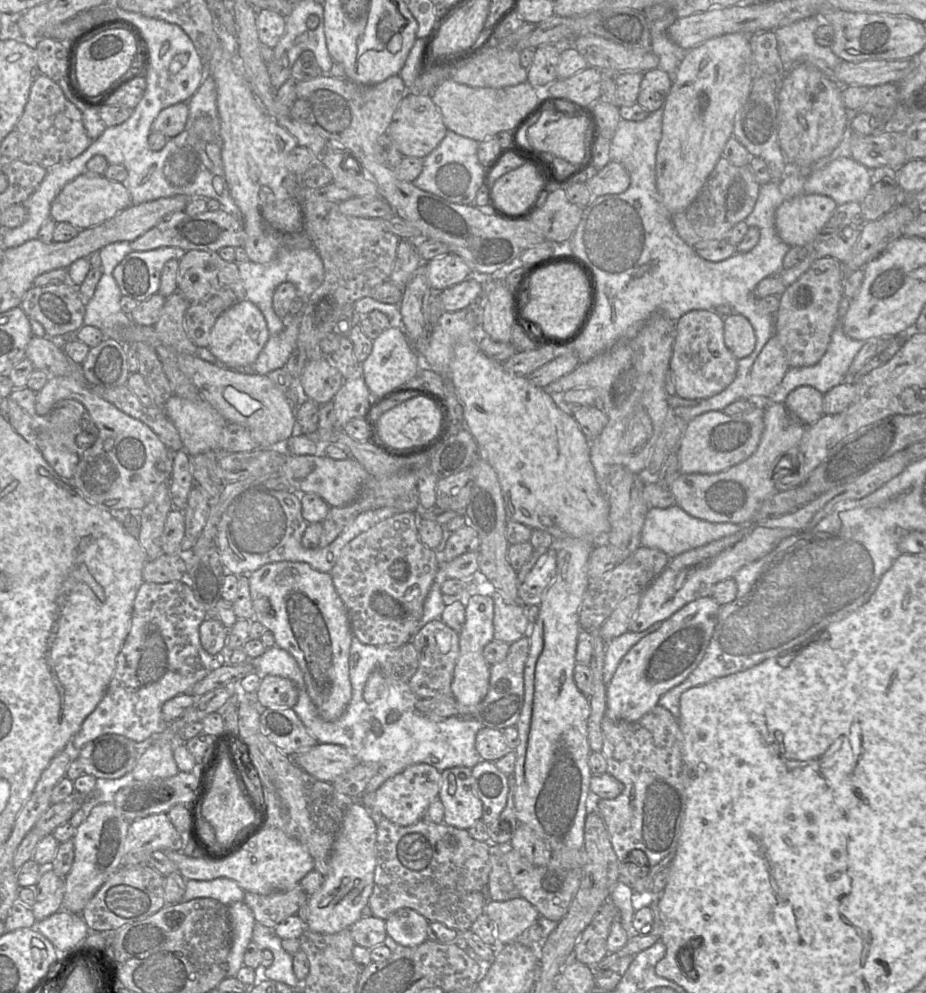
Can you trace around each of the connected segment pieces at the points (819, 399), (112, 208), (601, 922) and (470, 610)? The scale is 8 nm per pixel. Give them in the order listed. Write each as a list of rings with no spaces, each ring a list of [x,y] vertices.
[[[800,386],[788,394],[784,405],[804,425],[810,426],[824,415],[823,396],[811,386]]]
[[[86,172],[63,187],[51,204],[50,215],[57,223],[69,222],[79,230],[83,230],[113,218],[130,205],[132,205],[131,195],[125,183]]]
[[[608,899],[582,933],[574,949],[574,959],[594,967],[608,954],[607,939],[613,921],[619,921],[619,911]]]
[[[474,594],[465,606],[465,622],[459,633],[459,657],[454,669],[451,691],[459,706],[459,716],[470,716],[472,709],[489,689],[490,664],[483,656],[484,647],[494,640],[494,601],[490,595]]]

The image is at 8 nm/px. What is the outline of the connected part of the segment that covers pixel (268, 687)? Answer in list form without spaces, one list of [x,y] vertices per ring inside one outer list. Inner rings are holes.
[[[265,675],[262,676],[255,695],[261,708],[293,708],[298,701],[299,689],[288,678]]]

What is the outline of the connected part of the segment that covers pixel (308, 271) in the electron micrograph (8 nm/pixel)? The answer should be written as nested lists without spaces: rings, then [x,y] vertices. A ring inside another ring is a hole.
[[[281,246],[276,256],[268,263],[259,264],[250,260],[237,263],[240,278],[245,288],[245,298],[255,304],[265,317],[270,335],[276,335],[284,329],[284,323],[273,310],[273,295],[283,282],[291,282],[297,289],[297,297],[306,304],[310,295],[323,283],[324,264],[314,247],[308,249]]]

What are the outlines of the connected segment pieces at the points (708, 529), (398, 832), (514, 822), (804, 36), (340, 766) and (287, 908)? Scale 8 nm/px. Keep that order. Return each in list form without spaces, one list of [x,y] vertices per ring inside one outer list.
[[[673,505],[665,509],[650,507],[641,531],[641,545],[659,549],[665,552],[670,558],[674,558],[683,552],[733,535],[739,532],[743,526],[734,523],[711,523],[700,520],[687,514],[678,505]]]
[[[387,818],[377,825],[376,867],[373,891],[369,906],[374,917],[388,919],[401,908],[410,908],[429,922],[440,922],[457,932],[471,929],[476,919],[484,913],[488,901],[487,887],[491,863],[489,843],[473,839],[467,830],[447,824],[419,820],[409,826],[400,826]]]
[[[513,775],[507,777],[509,786],[507,804],[499,817],[488,826],[490,842],[493,844],[510,843],[519,825],[514,802],[516,783]]]
[[[812,16],[774,31],[786,74],[804,59],[821,59],[832,69],[842,61],[831,47],[820,46],[816,42],[815,31],[821,22],[819,16]]]
[[[317,743],[305,752],[292,755],[291,759],[308,774],[328,783],[359,763],[343,746],[325,743]]]
[[[299,883],[289,891],[269,895],[245,892],[244,902],[253,912],[257,922],[274,929],[287,917],[297,914],[300,907],[308,902],[308,898]]]

